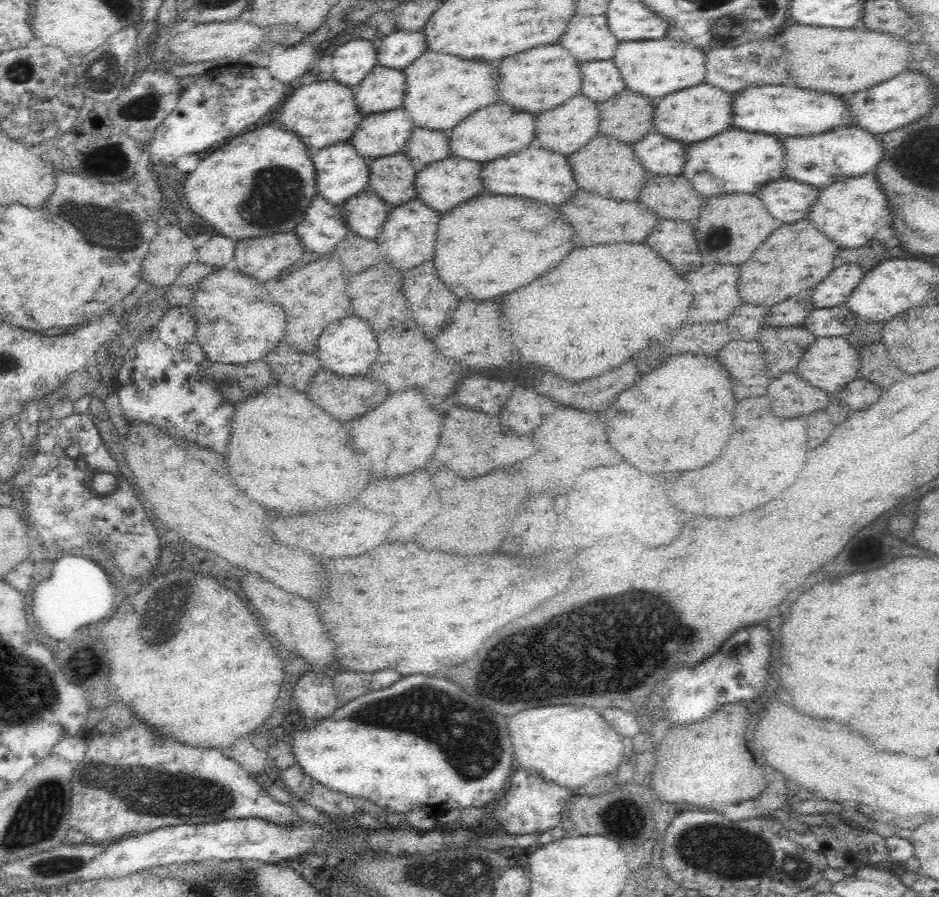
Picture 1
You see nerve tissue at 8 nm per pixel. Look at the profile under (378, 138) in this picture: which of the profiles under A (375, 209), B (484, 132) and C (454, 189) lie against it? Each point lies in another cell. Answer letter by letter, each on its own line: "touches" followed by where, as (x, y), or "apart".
A: apart
B: apart
C: apart

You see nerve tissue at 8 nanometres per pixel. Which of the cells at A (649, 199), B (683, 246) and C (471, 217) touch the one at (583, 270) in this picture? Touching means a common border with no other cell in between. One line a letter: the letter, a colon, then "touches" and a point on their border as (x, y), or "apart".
A: apart
B: touches (664, 259)
C: touches (539, 276)

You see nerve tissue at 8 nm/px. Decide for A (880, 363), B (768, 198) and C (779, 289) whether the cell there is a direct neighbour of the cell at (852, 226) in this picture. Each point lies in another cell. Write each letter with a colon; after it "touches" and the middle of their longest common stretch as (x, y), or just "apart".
A: apart
B: touches (813, 204)
C: touches (821, 231)

